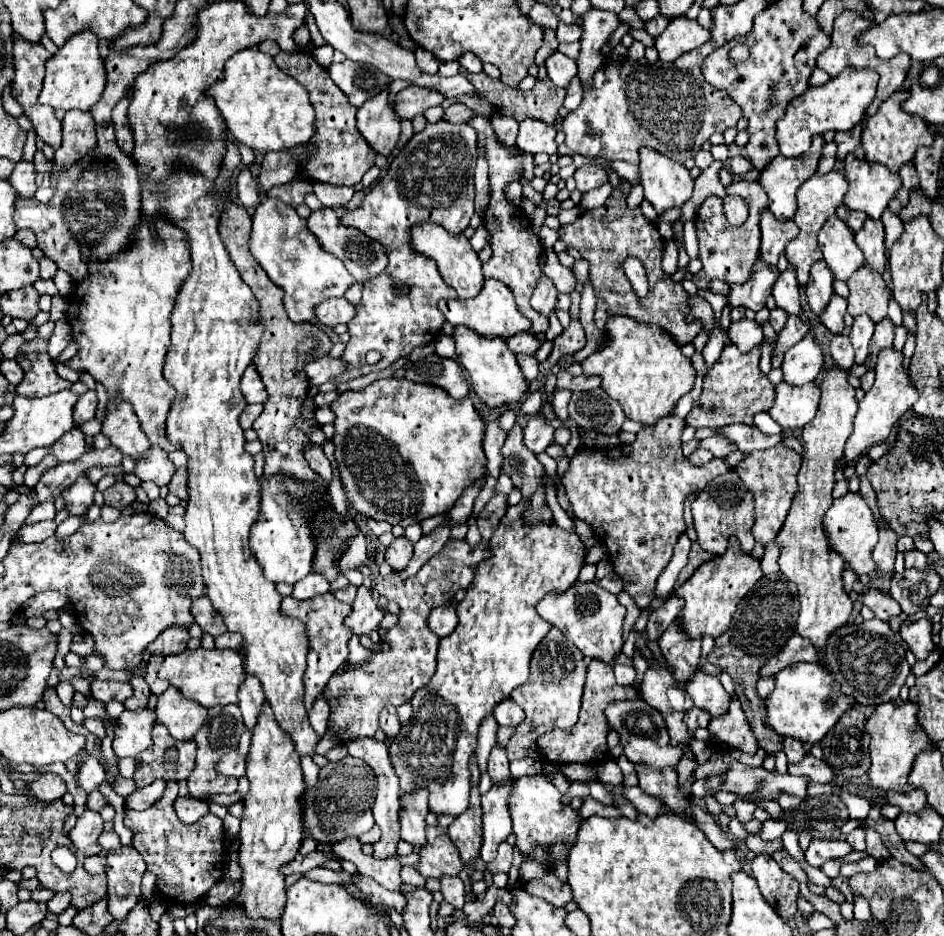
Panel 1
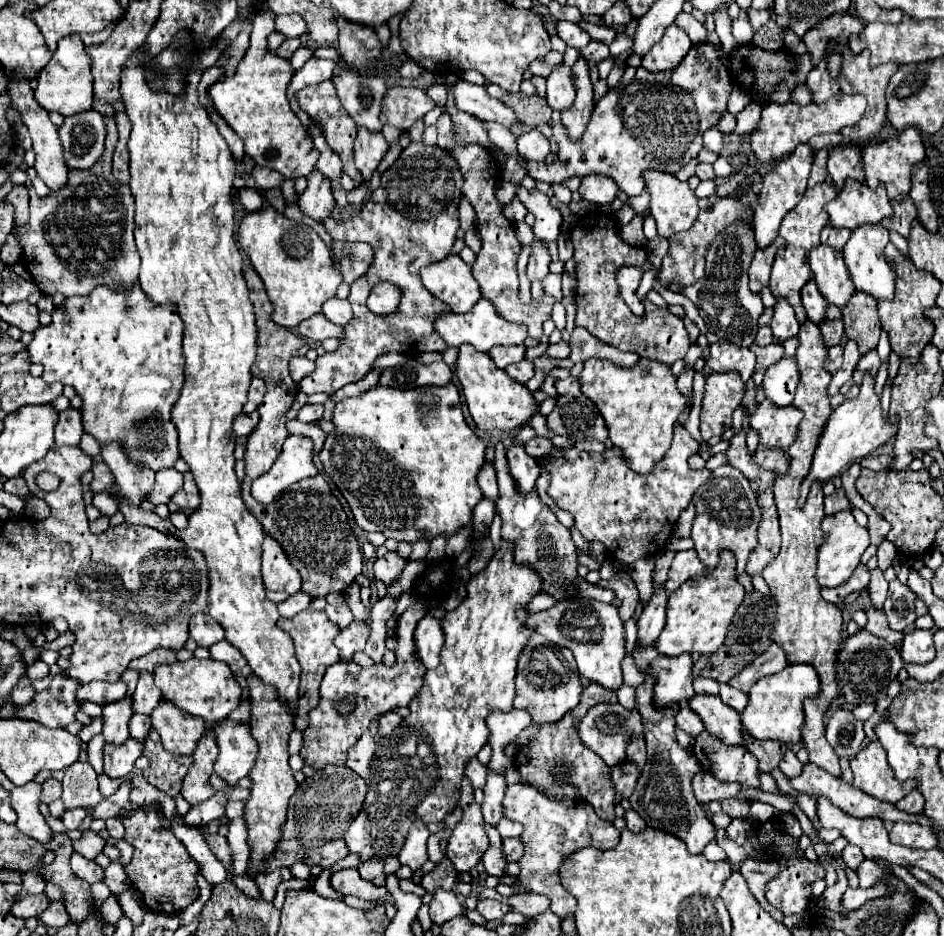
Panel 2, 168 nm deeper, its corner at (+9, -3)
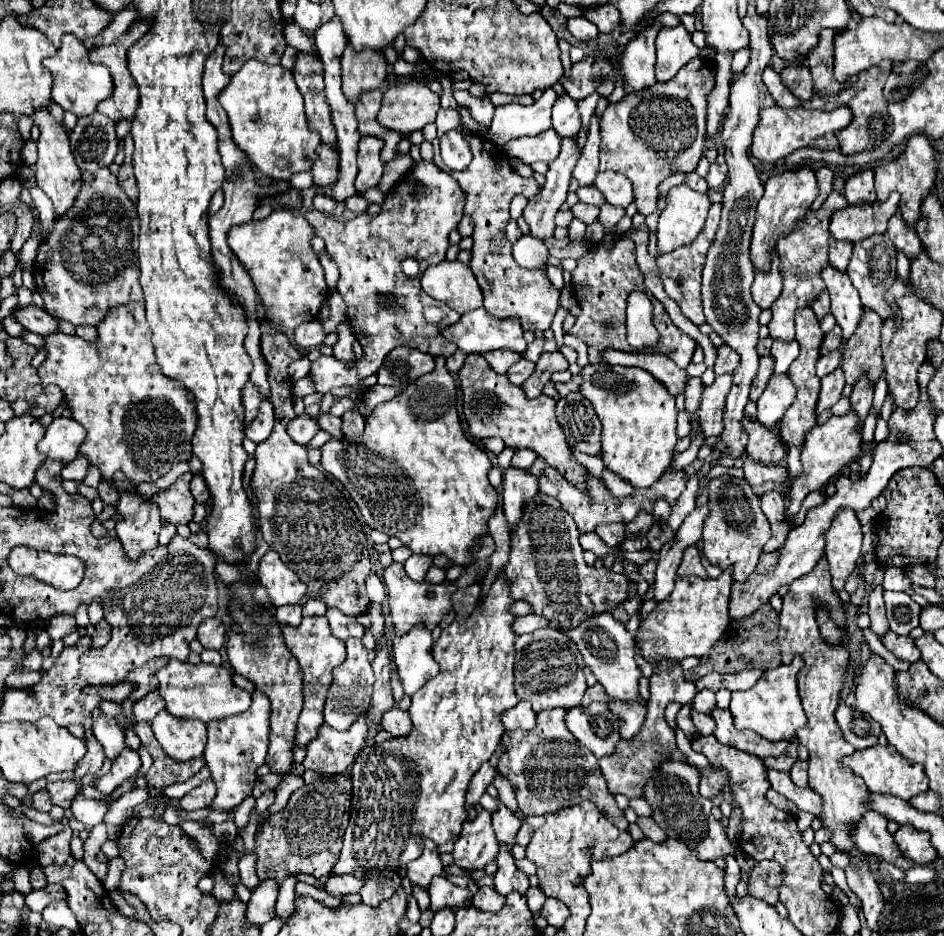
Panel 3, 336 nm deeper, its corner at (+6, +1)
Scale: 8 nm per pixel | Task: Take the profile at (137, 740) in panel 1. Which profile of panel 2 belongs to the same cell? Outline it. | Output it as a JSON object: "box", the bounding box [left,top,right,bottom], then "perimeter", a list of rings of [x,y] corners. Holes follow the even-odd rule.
{"box":[105,738,143,778],"perimeter":[[[127,738],[123,744],[105,744],[105,774],[111,778],[123,778],[129,776],[135,768],[133,762],[143,752],[143,742],[135,738]]]}

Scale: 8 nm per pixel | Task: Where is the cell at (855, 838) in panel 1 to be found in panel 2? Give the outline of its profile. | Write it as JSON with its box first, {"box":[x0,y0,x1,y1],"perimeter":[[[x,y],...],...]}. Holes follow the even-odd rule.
{"box":[841,844,865,870],"perimeter":[[[847,844],[841,856],[843,856],[845,864],[847,864],[851,870],[857,870],[857,866],[859,866],[859,864],[865,860],[863,852],[861,852],[857,846],[853,846],[853,844]]]}

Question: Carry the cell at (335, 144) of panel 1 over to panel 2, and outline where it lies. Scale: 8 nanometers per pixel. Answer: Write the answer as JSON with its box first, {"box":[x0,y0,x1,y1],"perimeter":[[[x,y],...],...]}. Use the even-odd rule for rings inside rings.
{"box":[295,80,361,184],"perimeter":[[[327,80],[327,82],[321,82],[321,84],[311,84],[311,86],[305,86],[303,90],[299,90],[295,94],[297,102],[299,102],[299,108],[303,112],[307,112],[307,116],[321,124],[321,130],[323,130],[323,136],[327,138],[327,144],[331,146],[333,152],[339,154],[341,162],[343,162],[343,172],[355,182],[355,184],[361,184],[361,172],[355,168],[353,164],[353,142],[355,142],[355,134],[357,134],[357,124],[353,124],[353,120],[349,120],[347,112],[341,108],[337,96],[335,96],[335,88],[333,88],[333,82]]]}

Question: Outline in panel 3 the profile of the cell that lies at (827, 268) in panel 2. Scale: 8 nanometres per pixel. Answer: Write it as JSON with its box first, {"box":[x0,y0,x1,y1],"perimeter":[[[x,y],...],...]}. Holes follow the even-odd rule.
{"box":[822,266,864,342],"perimeter":[[[828,266],[824,268],[822,278],[826,282],[832,300],[830,312],[834,314],[836,324],[842,328],[842,342],[846,342],[854,334],[864,314],[864,308],[860,304],[860,298],[856,296],[856,288],[852,288],[852,282],[848,280],[846,274],[836,272],[832,266]]]}

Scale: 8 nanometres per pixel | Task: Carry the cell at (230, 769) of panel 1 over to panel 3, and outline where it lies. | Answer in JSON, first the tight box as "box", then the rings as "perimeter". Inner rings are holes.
{"box":[204,690,270,810],"perimeter":[[[262,690],[252,692],[252,706],[248,712],[242,712],[240,716],[228,716],[228,720],[220,720],[216,724],[206,724],[208,726],[208,744],[204,750],[204,760],[210,770],[210,778],[218,786],[216,800],[212,802],[214,810],[228,810],[236,808],[244,798],[252,794],[254,782],[256,782],[256,770],[266,762],[266,750],[268,750],[268,732],[270,732],[270,700]]]}

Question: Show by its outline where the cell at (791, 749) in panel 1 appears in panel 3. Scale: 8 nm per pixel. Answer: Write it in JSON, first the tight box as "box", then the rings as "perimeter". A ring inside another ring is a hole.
{"box":[790,760,808,786],"perimeter":[[[796,760],[796,764],[790,770],[790,776],[796,786],[808,786],[808,764],[802,760]]]}

